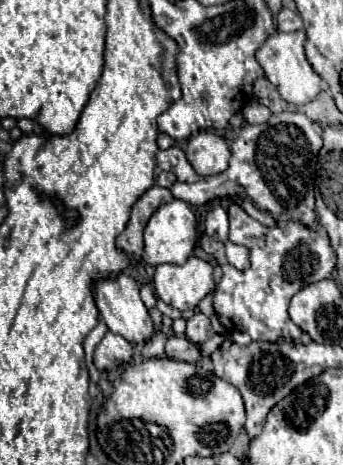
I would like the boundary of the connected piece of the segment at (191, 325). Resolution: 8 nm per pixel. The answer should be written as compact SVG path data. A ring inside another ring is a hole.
M195 310L193 318L187 320L187 338L193 342L193 344L203 344L207 342L211 336L213 336L213 328L211 328L211 322L205 314L201 314L199 310Z

